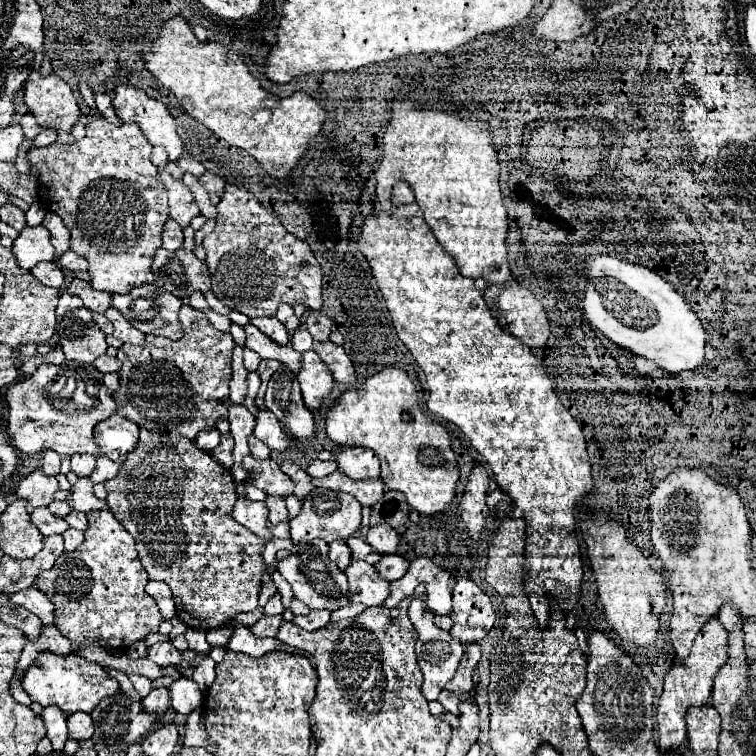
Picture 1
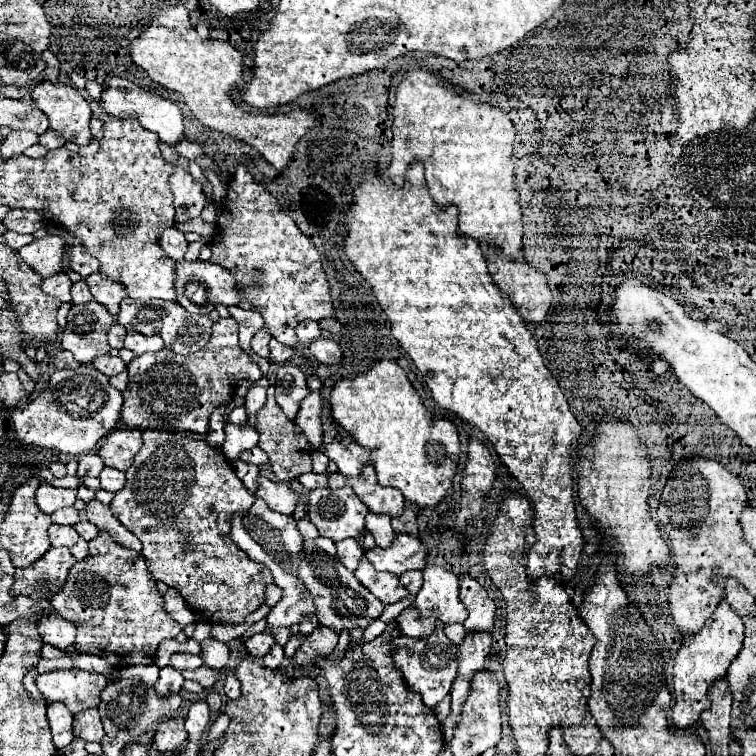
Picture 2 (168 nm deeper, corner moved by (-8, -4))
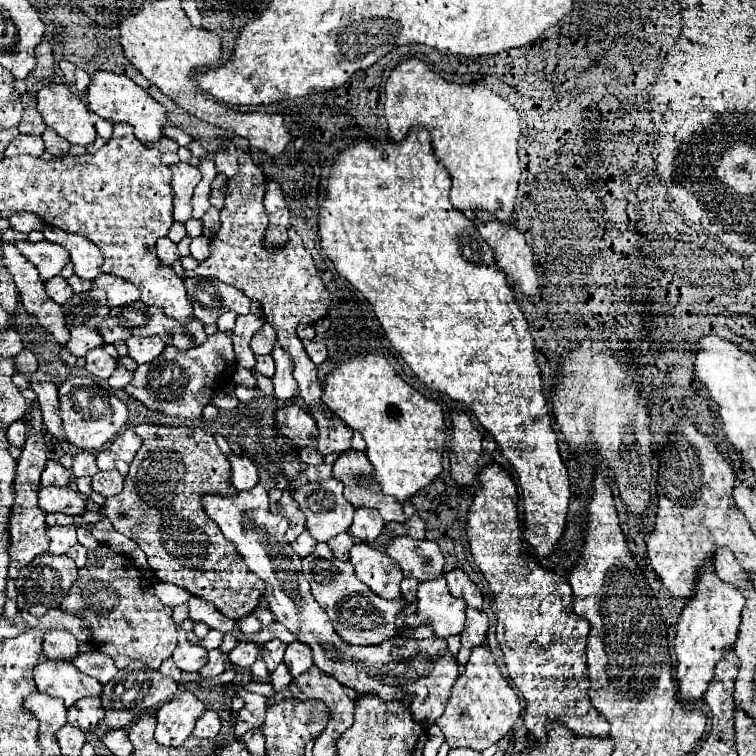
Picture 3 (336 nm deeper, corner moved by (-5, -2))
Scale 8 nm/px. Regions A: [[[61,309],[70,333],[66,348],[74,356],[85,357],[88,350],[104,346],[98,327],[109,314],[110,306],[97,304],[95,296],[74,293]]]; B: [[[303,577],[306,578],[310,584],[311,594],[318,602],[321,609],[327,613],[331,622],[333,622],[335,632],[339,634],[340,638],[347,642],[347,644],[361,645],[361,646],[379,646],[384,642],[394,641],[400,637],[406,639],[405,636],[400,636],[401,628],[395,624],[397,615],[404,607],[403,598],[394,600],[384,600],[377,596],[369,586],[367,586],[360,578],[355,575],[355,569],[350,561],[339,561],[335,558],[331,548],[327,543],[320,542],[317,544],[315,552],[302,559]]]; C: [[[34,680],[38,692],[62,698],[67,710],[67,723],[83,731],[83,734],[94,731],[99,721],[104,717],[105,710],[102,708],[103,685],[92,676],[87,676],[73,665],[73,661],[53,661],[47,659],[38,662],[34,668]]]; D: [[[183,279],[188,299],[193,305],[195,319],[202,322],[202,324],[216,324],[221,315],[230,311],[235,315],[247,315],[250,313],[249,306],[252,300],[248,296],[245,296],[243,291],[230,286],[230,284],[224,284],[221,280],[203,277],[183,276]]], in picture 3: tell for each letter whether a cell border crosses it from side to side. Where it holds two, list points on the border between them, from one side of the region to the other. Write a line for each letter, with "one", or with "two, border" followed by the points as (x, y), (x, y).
A: one
B: one
C: two, border (101, 695), (81, 697), (68, 709)
D: one

